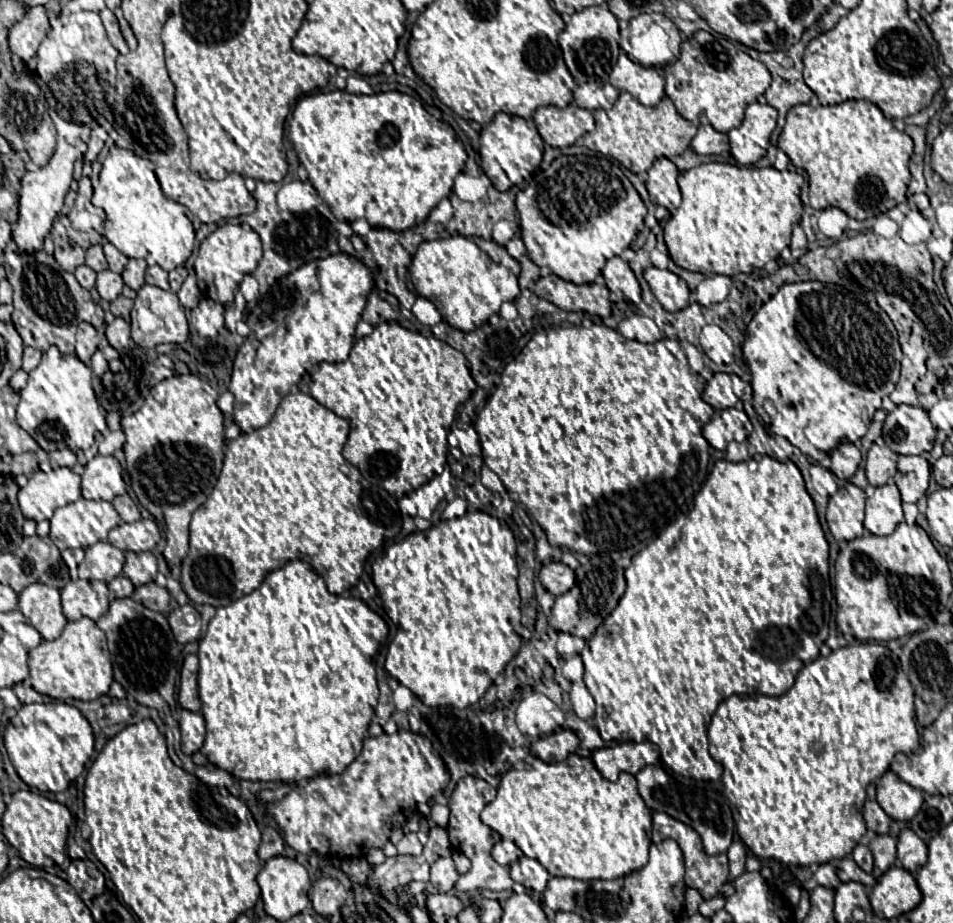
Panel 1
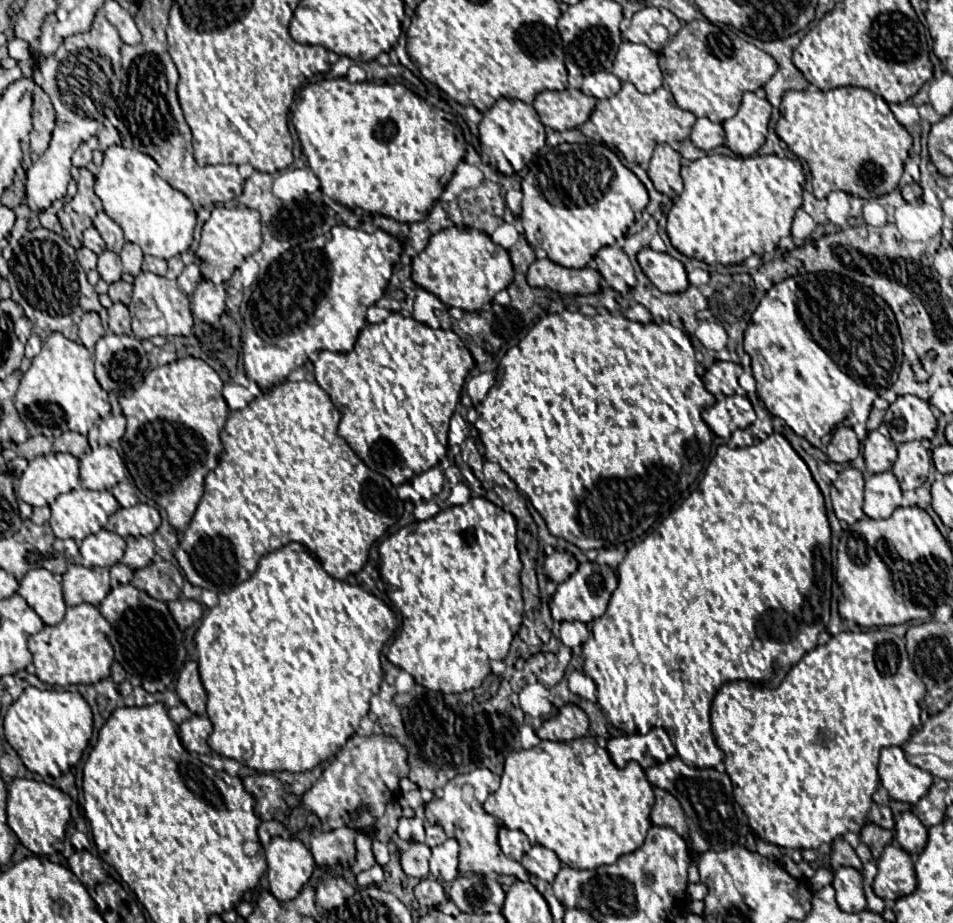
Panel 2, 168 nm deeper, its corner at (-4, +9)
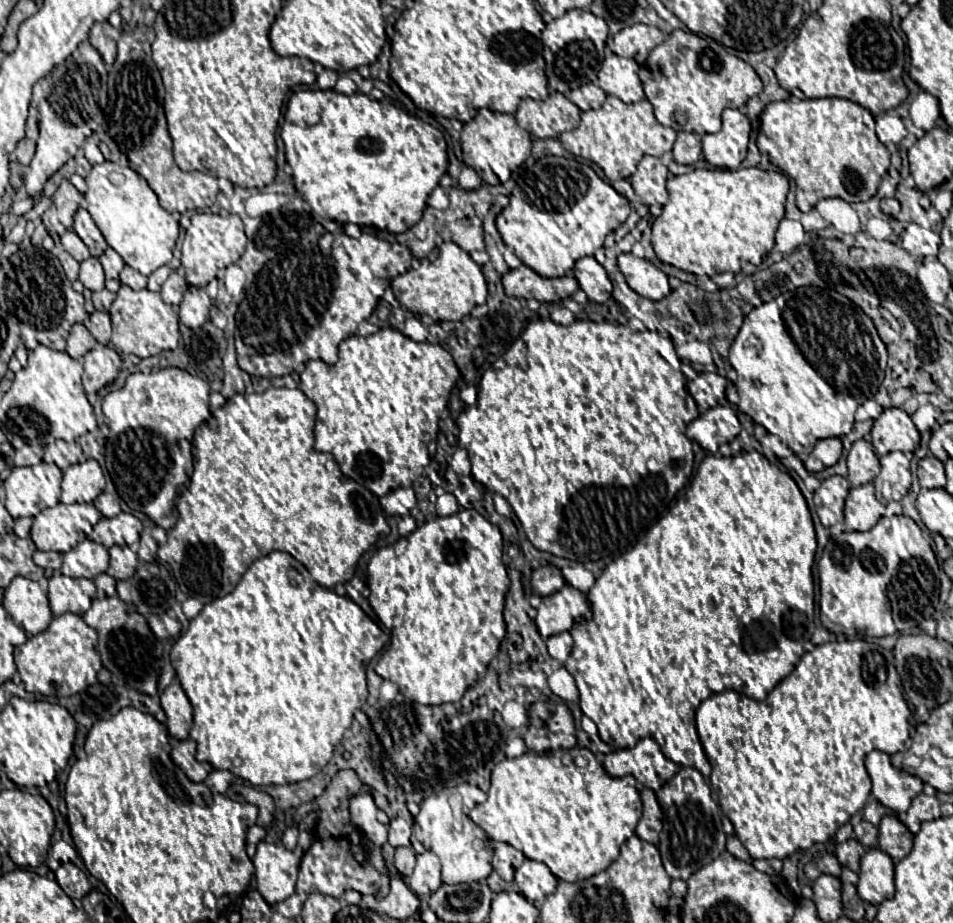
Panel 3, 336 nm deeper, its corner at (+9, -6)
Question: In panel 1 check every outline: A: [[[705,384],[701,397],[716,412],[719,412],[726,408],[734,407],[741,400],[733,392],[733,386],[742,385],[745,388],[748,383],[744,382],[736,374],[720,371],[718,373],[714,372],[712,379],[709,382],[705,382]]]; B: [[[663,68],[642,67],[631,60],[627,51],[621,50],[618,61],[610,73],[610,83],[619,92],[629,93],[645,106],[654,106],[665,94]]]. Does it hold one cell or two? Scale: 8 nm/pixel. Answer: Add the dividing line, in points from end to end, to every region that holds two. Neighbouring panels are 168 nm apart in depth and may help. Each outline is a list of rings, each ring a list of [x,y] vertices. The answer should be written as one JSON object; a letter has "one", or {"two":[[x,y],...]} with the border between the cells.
{"A":"one","B":"one"}

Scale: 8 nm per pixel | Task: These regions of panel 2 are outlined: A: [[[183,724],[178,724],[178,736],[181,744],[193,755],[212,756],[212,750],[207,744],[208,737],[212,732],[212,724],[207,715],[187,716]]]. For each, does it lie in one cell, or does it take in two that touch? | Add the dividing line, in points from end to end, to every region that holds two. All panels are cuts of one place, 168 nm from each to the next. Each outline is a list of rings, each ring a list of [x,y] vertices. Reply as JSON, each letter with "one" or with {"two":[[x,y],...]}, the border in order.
{"A":"one"}

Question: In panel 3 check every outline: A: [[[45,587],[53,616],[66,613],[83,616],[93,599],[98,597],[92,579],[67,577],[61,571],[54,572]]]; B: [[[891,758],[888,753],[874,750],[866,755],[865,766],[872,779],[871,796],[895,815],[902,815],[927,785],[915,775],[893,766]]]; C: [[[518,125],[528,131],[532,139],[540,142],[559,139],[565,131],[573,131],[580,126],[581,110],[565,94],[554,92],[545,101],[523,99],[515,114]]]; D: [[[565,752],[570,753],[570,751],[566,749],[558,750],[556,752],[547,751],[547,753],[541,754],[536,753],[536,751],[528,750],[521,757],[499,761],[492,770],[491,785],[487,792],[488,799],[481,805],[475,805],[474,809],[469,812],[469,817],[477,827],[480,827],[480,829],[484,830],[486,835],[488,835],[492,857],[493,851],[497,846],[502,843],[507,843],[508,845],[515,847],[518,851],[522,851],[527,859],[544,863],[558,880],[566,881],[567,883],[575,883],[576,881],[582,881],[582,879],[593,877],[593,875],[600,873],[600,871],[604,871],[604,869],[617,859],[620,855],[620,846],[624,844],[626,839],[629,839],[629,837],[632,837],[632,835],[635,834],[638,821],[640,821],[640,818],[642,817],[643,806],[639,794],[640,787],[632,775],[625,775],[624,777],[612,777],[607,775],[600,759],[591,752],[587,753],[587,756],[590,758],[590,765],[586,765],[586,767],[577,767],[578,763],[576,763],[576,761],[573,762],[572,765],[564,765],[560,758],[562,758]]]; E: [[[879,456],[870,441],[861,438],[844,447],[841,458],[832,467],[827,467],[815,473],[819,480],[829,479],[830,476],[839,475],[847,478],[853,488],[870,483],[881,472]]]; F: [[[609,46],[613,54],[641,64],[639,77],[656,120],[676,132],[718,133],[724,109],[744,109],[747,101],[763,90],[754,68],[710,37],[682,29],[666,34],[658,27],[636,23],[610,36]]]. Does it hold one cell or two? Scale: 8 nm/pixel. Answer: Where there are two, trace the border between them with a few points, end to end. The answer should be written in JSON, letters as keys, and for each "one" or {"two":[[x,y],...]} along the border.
{"A":"one","B":"one","C":"one","D":"one","E":{"two":[[848,447],[849,451],[846,454],[847,477]]},"F":{"two":[[666,34],[662,42],[641,64]]}}

